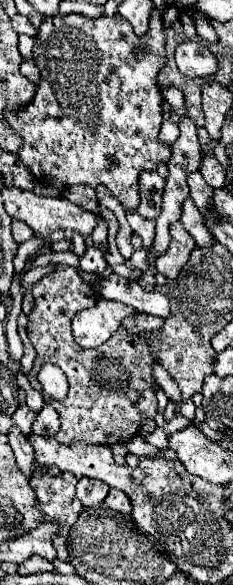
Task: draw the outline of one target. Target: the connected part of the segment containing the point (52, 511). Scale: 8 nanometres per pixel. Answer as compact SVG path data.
M34 472L30 478L30 486L36 494L40 510L48 516L50 522L56 522L60 526L60 532L52 540L60 560L68 560L68 530L82 512L82 502L74 494L76 482L76 476L68 472L62 472L60 476Z

